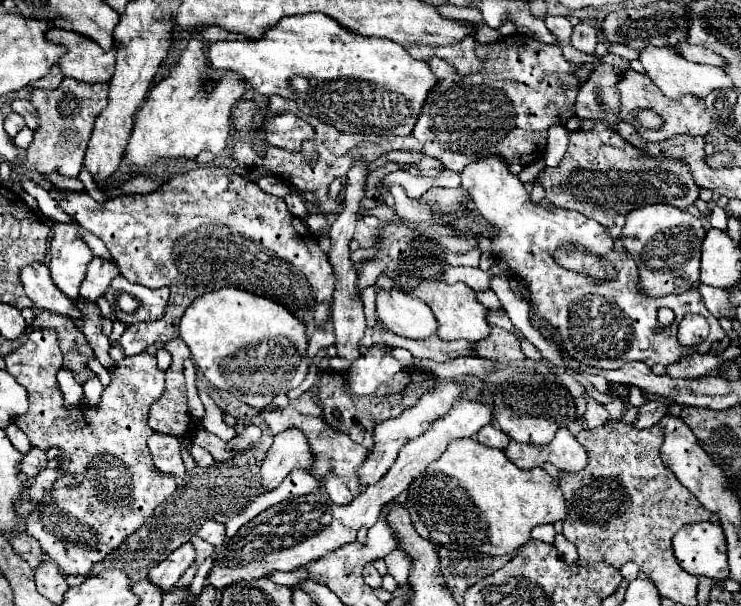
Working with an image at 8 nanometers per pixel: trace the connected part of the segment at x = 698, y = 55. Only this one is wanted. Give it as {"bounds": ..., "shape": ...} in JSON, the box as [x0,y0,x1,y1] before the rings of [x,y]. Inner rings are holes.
{"bounds":[678,43,724,67],"shape":[[[680,43],[678,49],[690,61],[706,63],[706,65],[714,65],[714,67],[724,67],[724,59],[720,55],[704,49],[704,47],[694,47],[694,45],[688,45],[688,43]]]}

